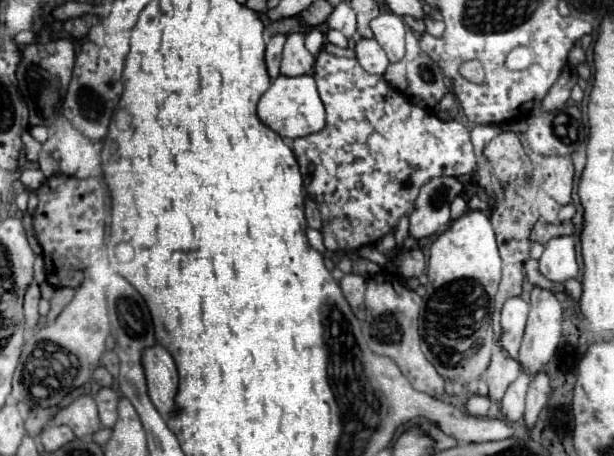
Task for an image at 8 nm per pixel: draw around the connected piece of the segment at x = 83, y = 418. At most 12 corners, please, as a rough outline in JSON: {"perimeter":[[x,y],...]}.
{"perimeter":[[81,395],[55,415],[77,437],[101,429],[93,397]]}

